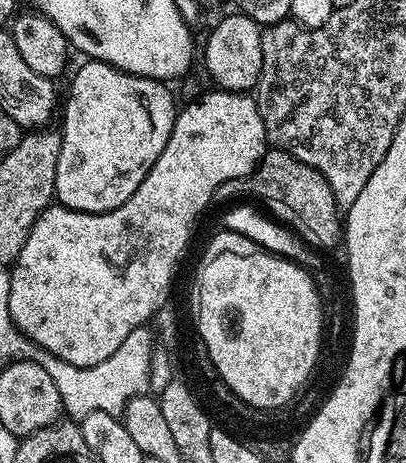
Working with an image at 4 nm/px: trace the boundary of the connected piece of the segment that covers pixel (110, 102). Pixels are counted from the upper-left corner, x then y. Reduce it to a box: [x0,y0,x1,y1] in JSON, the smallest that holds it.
[55,61,177,213]

